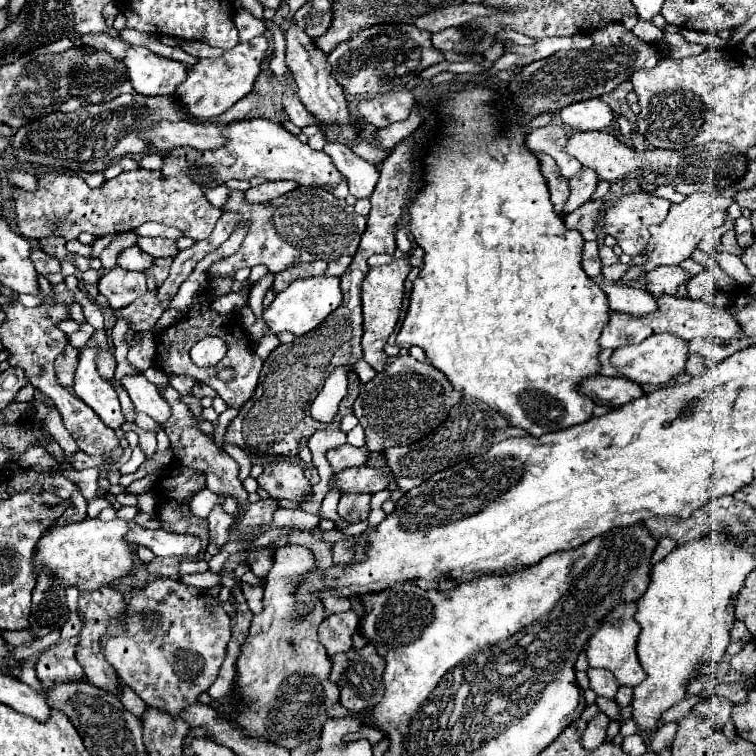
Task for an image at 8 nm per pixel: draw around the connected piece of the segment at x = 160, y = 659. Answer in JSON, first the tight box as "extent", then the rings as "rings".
{"extent":[101,578,231,716],"rings":[[[159,578],[159,580],[151,582],[151,584],[147,584],[145,590],[141,590],[137,596],[131,598],[131,602],[127,604],[125,612],[121,612],[121,614],[123,614],[123,622],[121,622],[121,618],[111,618],[111,622],[109,622],[109,626],[107,626],[107,632],[105,632],[103,638],[101,638],[101,652],[103,652],[103,656],[105,656],[107,662],[115,668],[119,680],[121,680],[123,684],[127,684],[147,706],[155,706],[155,708],[159,708],[159,710],[165,710],[165,712],[177,716],[185,706],[197,702],[197,696],[199,696],[201,692],[205,692],[205,690],[209,688],[209,684],[217,678],[219,666],[221,666],[223,660],[225,660],[227,644],[229,644],[229,638],[231,638],[231,618],[229,618],[229,614],[225,612],[225,608],[221,606],[221,602],[209,594],[209,588],[187,586],[187,584],[183,584],[181,580],[173,580],[173,578],[165,578],[165,580]]]}

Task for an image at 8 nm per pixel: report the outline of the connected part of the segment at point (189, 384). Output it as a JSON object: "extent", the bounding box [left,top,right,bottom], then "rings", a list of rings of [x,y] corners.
{"extent":[169,376,195,396],"rings":[[[169,376],[169,384],[179,390],[179,394],[187,396],[191,392],[191,388],[195,386],[195,378],[191,376]]]}

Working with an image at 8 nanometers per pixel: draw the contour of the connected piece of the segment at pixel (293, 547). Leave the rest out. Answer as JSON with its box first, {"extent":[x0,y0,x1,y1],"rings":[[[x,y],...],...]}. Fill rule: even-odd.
{"extent":[221,544,339,750],"rings":[[[285,544],[275,548],[273,556],[275,564],[265,580],[263,612],[253,616],[249,636],[237,660],[237,694],[241,704],[221,710],[243,726],[249,736],[259,736],[293,750],[303,740],[309,740],[313,728],[319,730],[325,724],[325,712],[339,700],[339,688],[329,682],[331,664],[325,648],[317,640],[317,628],[325,620],[323,602],[311,592],[313,610],[303,618],[297,610],[301,604],[297,586],[313,570],[315,554],[303,544]]]}

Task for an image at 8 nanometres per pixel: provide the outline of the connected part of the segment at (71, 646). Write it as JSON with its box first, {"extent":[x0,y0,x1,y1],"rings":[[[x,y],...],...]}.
{"extent":[35,638,85,686],"rings":[[[71,638],[59,640],[59,644],[53,644],[43,650],[43,654],[35,664],[37,678],[43,682],[43,686],[53,686],[55,682],[85,680],[85,672],[75,660],[75,648],[77,638]]]}

